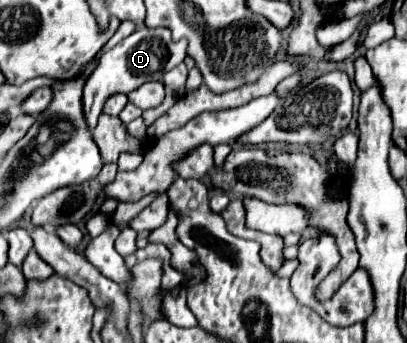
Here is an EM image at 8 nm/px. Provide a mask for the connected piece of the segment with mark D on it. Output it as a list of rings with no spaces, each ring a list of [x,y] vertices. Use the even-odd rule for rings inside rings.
[[[138,27],[132,35],[128,35],[118,45],[114,45],[110,51],[104,53],[98,61],[98,67],[86,79],[86,85],[82,91],[82,111],[84,111],[88,127],[90,129],[96,127],[98,117],[100,117],[102,107],[108,97],[112,97],[116,93],[130,93],[146,81],[160,81],[164,69],[168,71],[168,69],[176,67],[180,61],[184,61],[184,57],[186,57],[184,41],[174,43],[170,39],[168,29],[164,29],[164,27],[158,27],[158,29]]]

